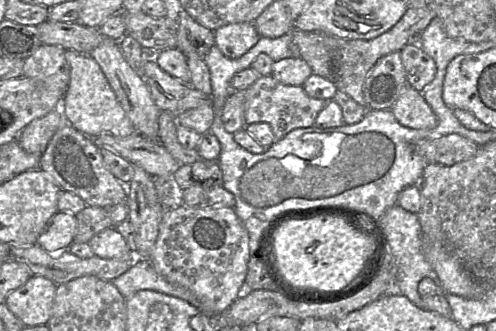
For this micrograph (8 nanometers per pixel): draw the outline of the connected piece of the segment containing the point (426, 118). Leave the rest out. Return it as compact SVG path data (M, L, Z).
M406 86L391 111L397 121L408 128L430 130L438 124L437 116L425 101L422 92L410 86Z

